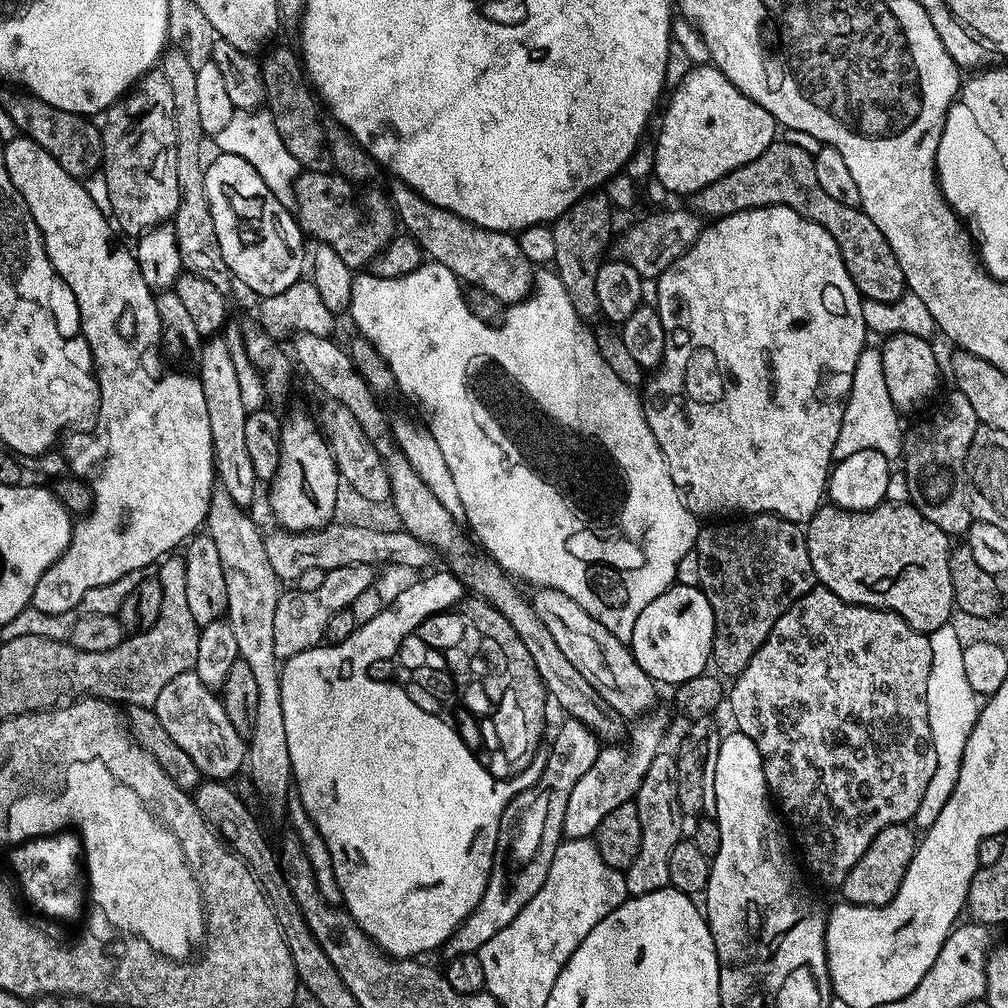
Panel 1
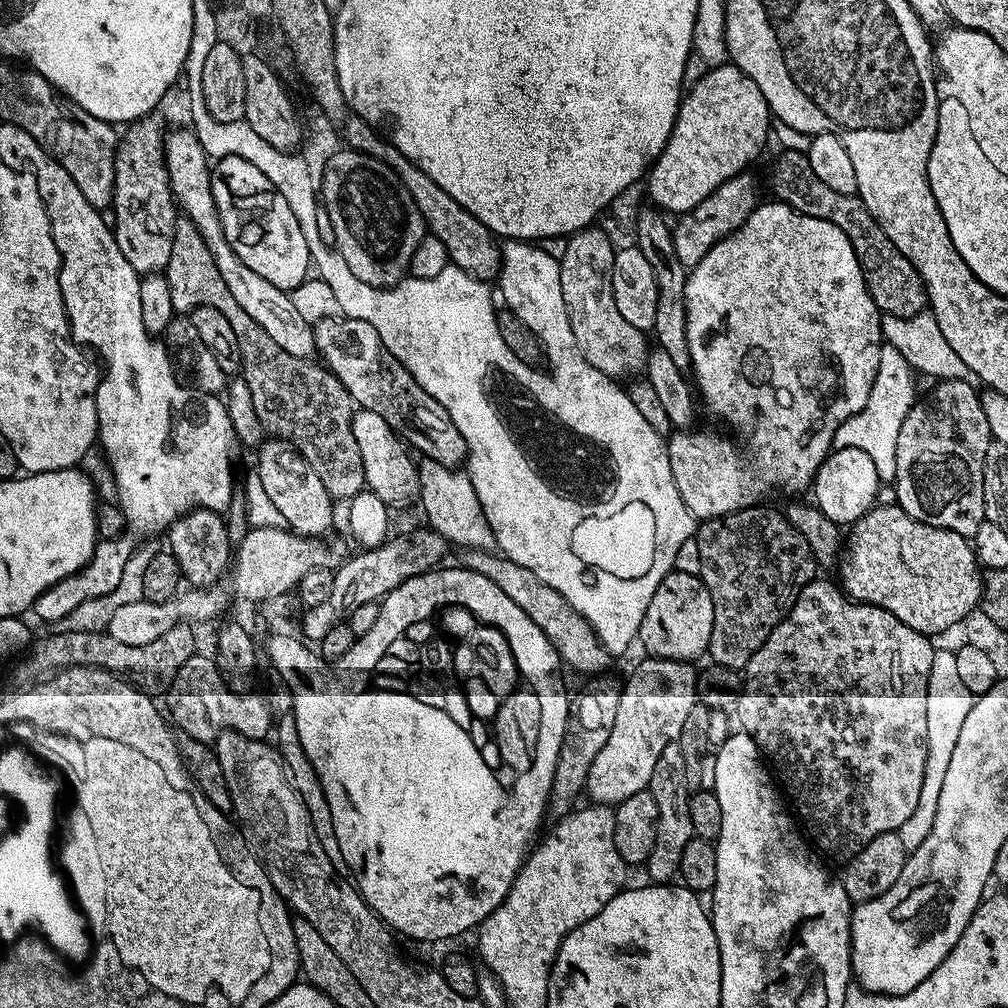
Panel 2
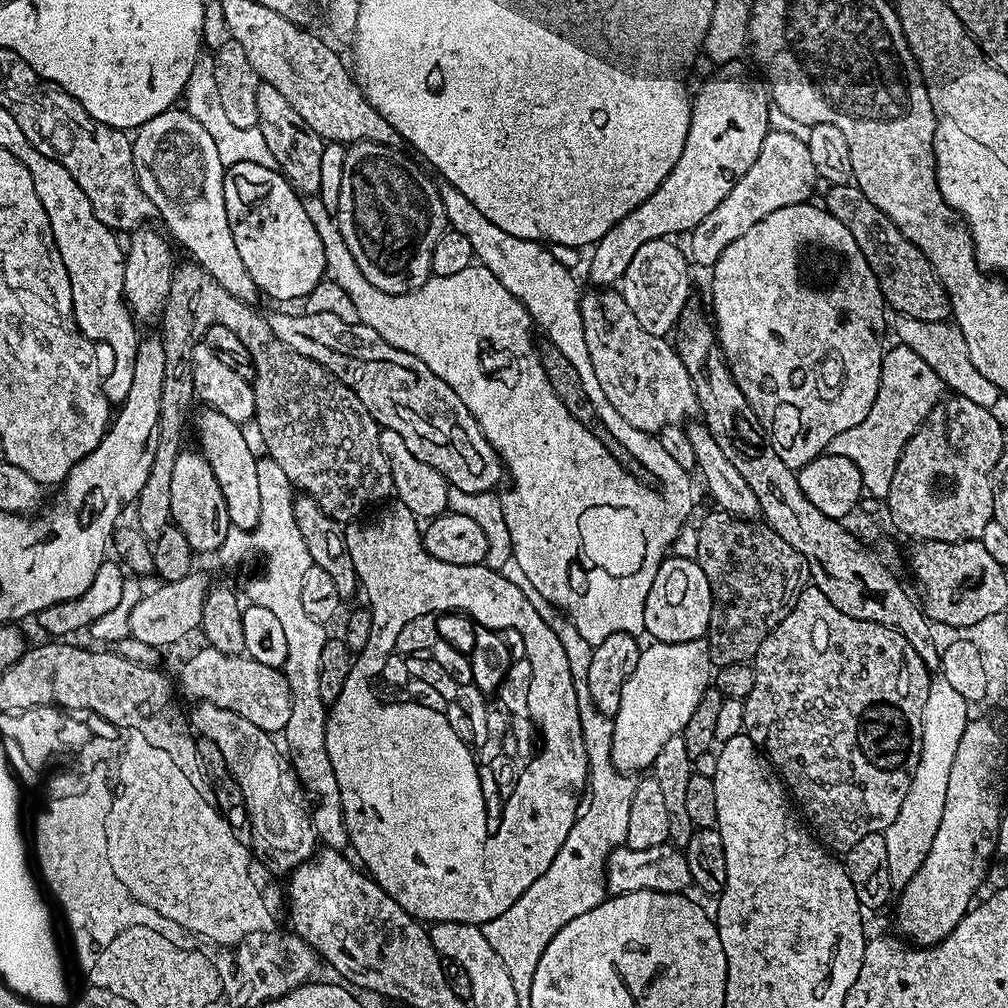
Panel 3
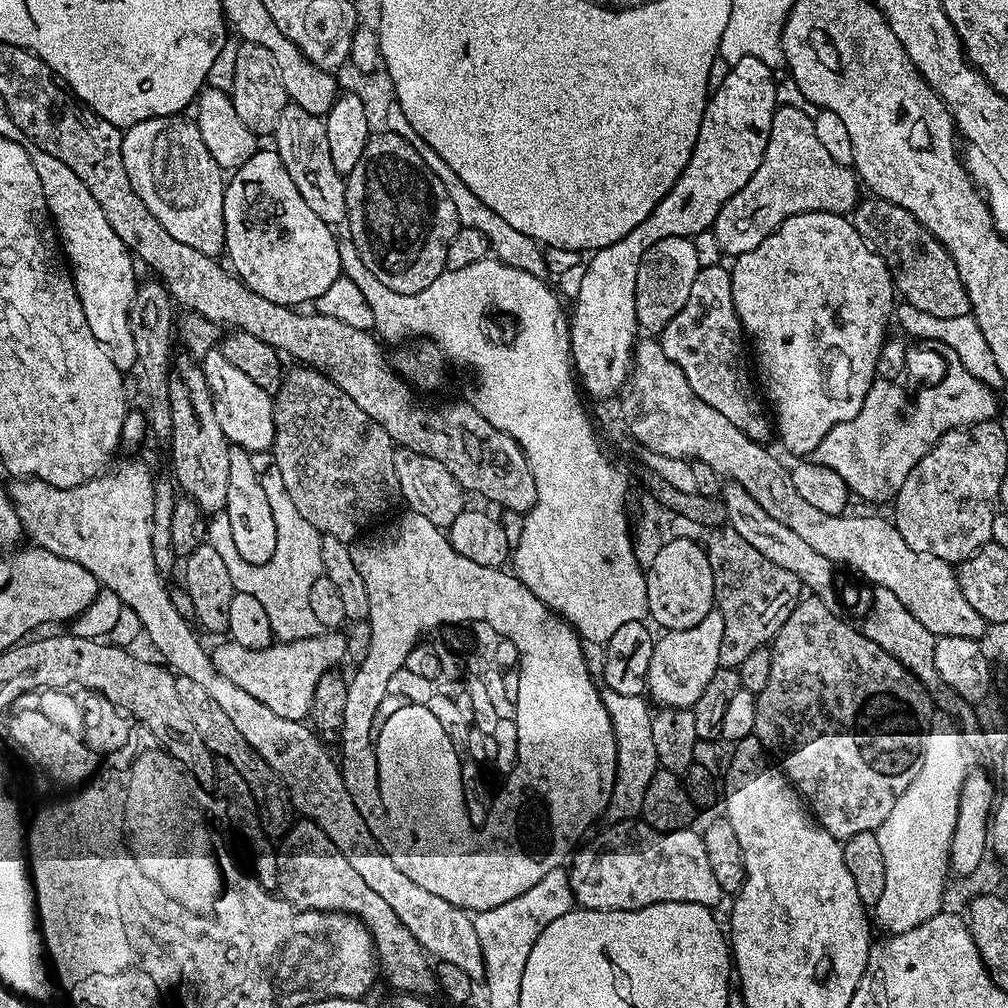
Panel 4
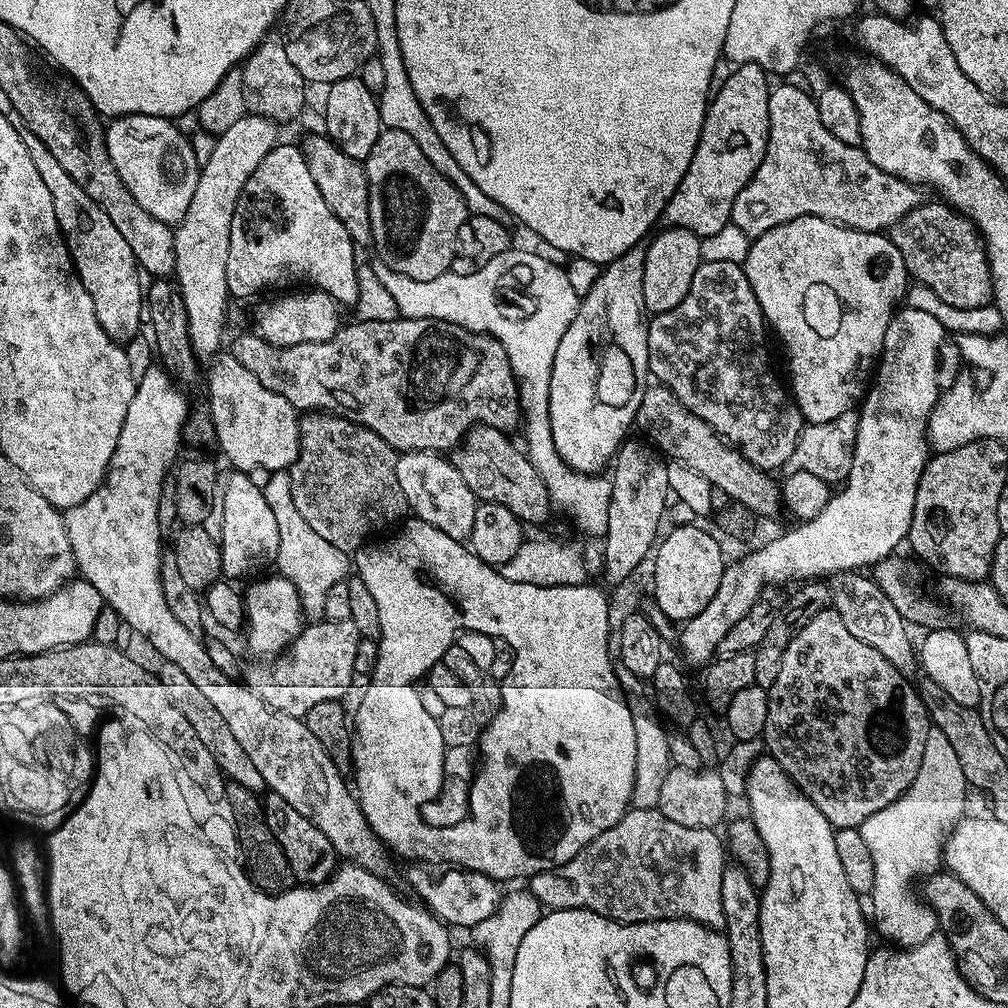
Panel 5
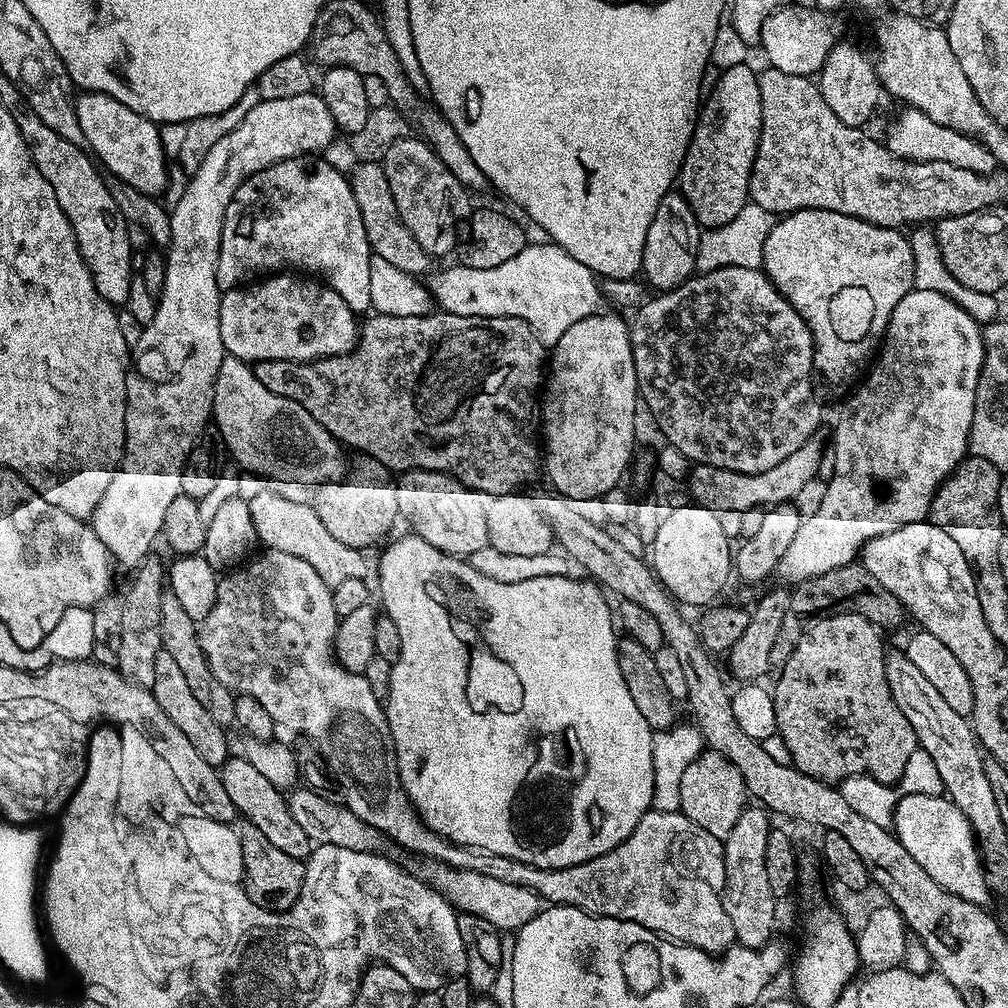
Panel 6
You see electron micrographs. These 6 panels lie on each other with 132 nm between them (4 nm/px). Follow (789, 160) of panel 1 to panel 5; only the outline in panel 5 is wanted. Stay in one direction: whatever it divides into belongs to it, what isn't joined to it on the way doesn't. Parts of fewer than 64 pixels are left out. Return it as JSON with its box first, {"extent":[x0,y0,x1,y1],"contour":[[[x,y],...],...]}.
{"extent":[890,203,992,308],"contour":[[[920,203],[890,229],[890,238],[894,242],[894,246],[898,246],[898,254],[902,254],[902,262],[906,262],[909,277],[916,284],[924,284],[930,290],[934,290],[934,294],[938,294],[938,298],[942,298],[942,302],[946,302],[946,306],[977,308],[992,304],[992,274],[988,270],[988,258],[980,233],[973,228],[971,220],[961,216],[947,204],[935,203]]]}

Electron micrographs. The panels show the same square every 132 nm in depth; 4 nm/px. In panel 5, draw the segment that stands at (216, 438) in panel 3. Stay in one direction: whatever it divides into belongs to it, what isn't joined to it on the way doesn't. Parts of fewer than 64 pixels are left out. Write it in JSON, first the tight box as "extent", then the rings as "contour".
{"extent":[218,470,280,582],"contour":[[[232,470],[229,473],[228,481],[225,484],[223,481],[222,484],[222,530],[218,541],[223,575],[229,581],[240,582],[243,576],[255,577],[275,565],[280,545],[278,522],[270,511],[270,502],[266,502],[261,485],[255,484],[252,481],[255,479],[249,473],[239,470]]]}

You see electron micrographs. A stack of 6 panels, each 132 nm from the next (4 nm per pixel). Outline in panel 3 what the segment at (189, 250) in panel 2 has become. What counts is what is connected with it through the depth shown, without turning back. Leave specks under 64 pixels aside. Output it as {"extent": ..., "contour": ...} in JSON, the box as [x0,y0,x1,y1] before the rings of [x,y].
{"extent":[134,262,393,542],"contour":[[[195,262],[177,263],[174,270],[174,282],[170,282],[170,298],[166,298],[164,303],[164,315],[162,317],[162,325],[164,329],[158,332],[160,341],[162,342],[162,350],[166,350],[166,375],[162,377],[162,398],[160,399],[160,413],[158,414],[158,450],[154,453],[154,466],[150,466],[150,475],[146,478],[146,486],[142,486],[142,490],[138,494],[134,505],[136,511],[136,519],[134,524],[139,528],[140,532],[148,541],[155,542],[162,534],[162,530],[166,530],[172,524],[172,511],[170,510],[170,478],[174,478],[174,458],[178,458],[178,454],[182,450],[180,444],[184,440],[184,422],[189,421],[188,407],[194,404],[194,393],[196,387],[192,381],[192,351],[194,346],[203,341],[206,330],[210,330],[210,326],[217,324],[218,326],[226,326],[226,330],[231,330],[238,338],[238,342],[242,342],[242,346],[246,346],[246,350],[250,350],[250,358],[254,366],[254,378],[250,381],[250,387],[254,390],[256,397],[254,398],[254,406],[256,407],[256,415],[254,422],[258,426],[258,430],[262,430],[262,438],[266,438],[266,450],[268,451],[267,459],[278,462],[278,466],[282,466],[282,470],[286,473],[286,478],[290,478],[293,489],[299,490],[303,495],[310,497],[321,510],[330,518],[341,522],[352,522],[357,518],[363,517],[371,504],[379,505],[381,502],[387,501],[393,495],[392,475],[390,474],[390,462],[386,462],[386,454],[382,454],[382,446],[380,445],[380,425],[376,419],[370,414],[370,410],[366,410],[366,406],[362,406],[362,402],[358,402],[358,394],[354,394],[354,390],[350,390],[338,378],[334,378],[334,374],[330,374],[322,366],[318,366],[318,362],[314,362],[310,358],[306,358],[302,354],[298,354],[294,350],[290,350],[282,342],[278,342],[278,338],[274,334],[274,330],[270,330],[267,319],[252,309],[253,305],[247,300],[239,300],[230,294],[226,294],[226,290],[222,290],[222,286],[218,286],[218,282],[214,278],[210,278],[210,274],[206,274],[206,270],[202,270],[202,266]]]}

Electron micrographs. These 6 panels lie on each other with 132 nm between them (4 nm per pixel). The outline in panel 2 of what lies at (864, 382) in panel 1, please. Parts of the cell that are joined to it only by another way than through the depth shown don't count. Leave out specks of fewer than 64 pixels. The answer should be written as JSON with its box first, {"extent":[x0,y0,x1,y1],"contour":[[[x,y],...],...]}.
{"extent":[832,343,918,481],"contour":[[[881,343],[878,374],[874,376],[870,398],[866,398],[866,406],[861,412],[842,422],[842,426],[838,426],[832,439],[833,449],[863,450],[874,461],[874,470],[878,470],[880,481],[895,481],[898,430],[902,430],[902,422],[906,422],[906,414],[910,414],[913,404],[918,399],[916,380],[918,381],[917,373],[908,365],[906,358],[902,358],[902,354],[894,350],[894,346]]]}

